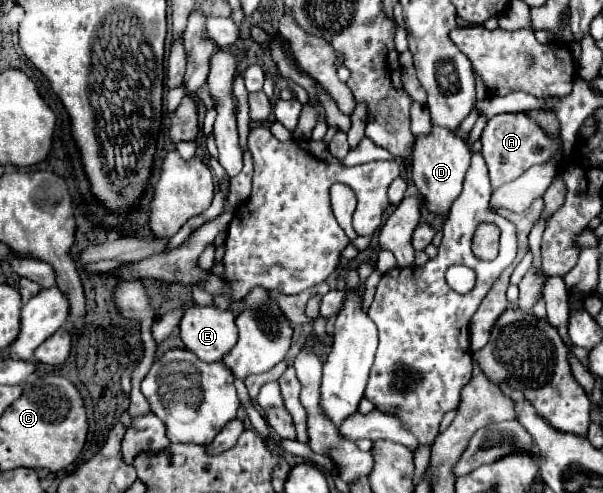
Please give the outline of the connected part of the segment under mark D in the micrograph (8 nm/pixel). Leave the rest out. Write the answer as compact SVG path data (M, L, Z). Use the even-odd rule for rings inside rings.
M433 126L431 134L417 136L413 148L413 184L425 198L425 208L433 214L447 216L451 204L461 194L465 172L469 170L471 152L457 132L447 132L445 128Z

